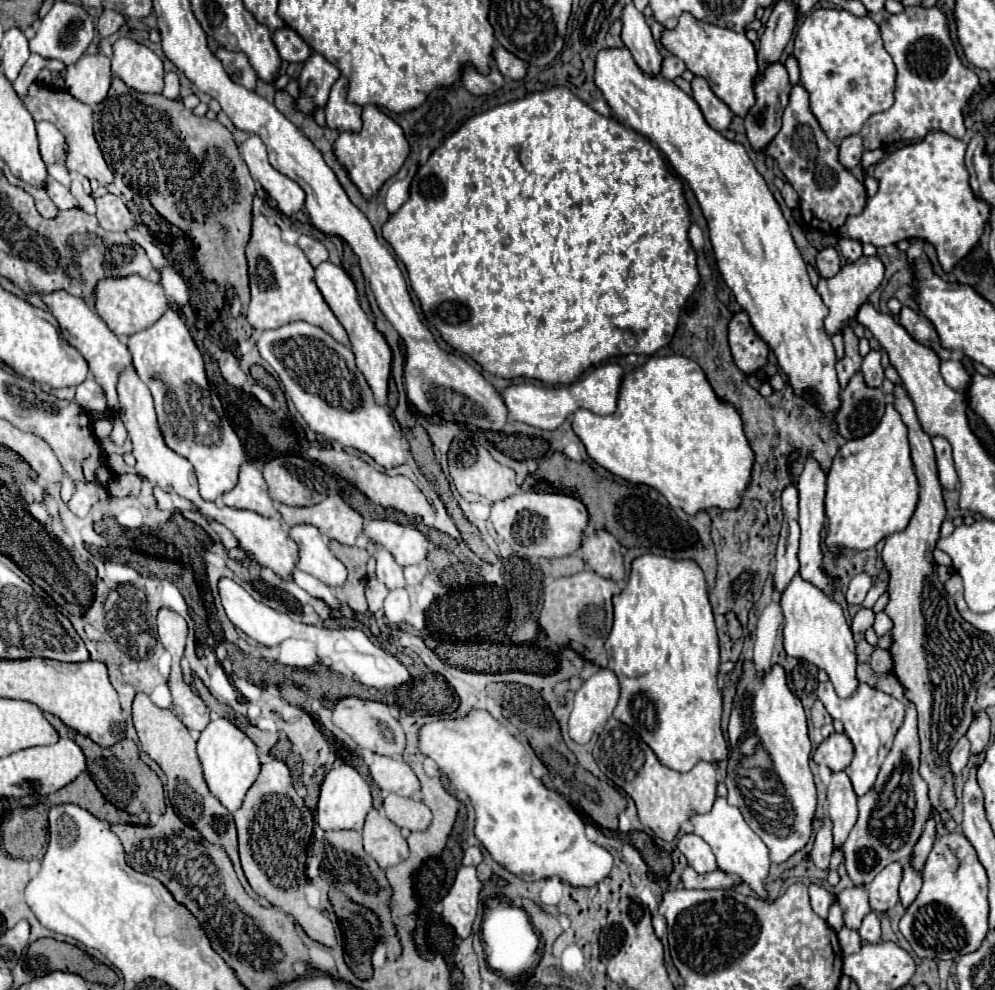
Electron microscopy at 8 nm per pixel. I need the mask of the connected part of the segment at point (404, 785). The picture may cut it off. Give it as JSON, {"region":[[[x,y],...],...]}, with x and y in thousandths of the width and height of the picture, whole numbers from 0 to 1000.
{"region":[[[376,763],[376,769],[372,773],[372,785],[384,799],[400,801],[404,805],[414,805],[422,797],[416,779],[402,765]]]}

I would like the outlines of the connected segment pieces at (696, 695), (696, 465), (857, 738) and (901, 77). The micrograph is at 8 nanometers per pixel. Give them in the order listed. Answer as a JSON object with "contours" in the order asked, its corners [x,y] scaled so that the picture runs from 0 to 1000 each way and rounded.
{"contours":[[[[653,559],[637,565],[629,597],[617,603],[617,633],[611,645],[611,676],[619,680],[625,696],[617,724],[639,736],[645,748],[671,777],[693,779],[702,769],[728,769],[732,765],[732,753],[724,734],[726,698],[720,692],[724,654],[710,586],[704,573],[697,567],[677,567]]],[[[685,359],[653,361],[647,371],[627,381],[621,413],[615,419],[603,421],[591,413],[581,413],[575,431],[601,470],[633,488],[647,488],[661,494],[675,512],[683,512],[691,520],[714,512],[740,514],[740,510],[744,510],[744,498],[752,494],[752,482],[756,482],[758,462],[748,441],[744,419],[732,405],[720,401],[704,369]]],[[[834,688],[824,690],[820,700],[822,700],[822,706],[828,710],[830,718],[834,720],[834,724],[846,728],[848,740],[858,751],[860,761],[858,761],[858,767],[852,773],[850,781],[852,781],[852,785],[858,793],[858,801],[862,805],[866,805],[868,801],[872,801],[872,797],[876,797],[876,793],[882,785],[884,773],[890,767],[890,763],[894,761],[896,748],[898,748],[898,744],[901,744],[901,740],[903,740],[903,736],[909,728],[909,710],[890,702],[890,700],[886,700],[886,698],[880,698],[880,696],[872,694],[870,690],[864,690],[862,698],[854,706],[844,706]]],[[[911,7],[903,15],[894,15],[884,23],[884,33],[888,41],[888,49],[894,54],[901,66],[901,90],[898,90],[898,106],[892,112],[876,116],[866,128],[864,136],[868,140],[868,151],[890,148],[892,142],[911,142],[911,140],[927,140],[935,130],[945,130],[961,140],[971,138],[967,110],[983,88],[983,76],[971,68],[955,39],[953,17],[945,7]]]]}

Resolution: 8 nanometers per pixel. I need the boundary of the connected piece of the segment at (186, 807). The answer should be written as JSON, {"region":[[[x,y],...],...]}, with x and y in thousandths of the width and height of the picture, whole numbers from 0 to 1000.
{"region":[[[139,700],[135,704],[135,710],[133,710],[133,726],[135,726],[135,734],[137,734],[137,740],[139,740],[139,746],[143,751],[143,757],[151,763],[151,767],[155,767],[161,777],[165,779],[167,783],[167,797],[169,797],[169,805],[171,805],[171,811],[175,815],[175,819],[179,821],[179,825],[183,829],[187,829],[189,833],[197,835],[205,847],[209,847],[211,852],[217,852],[217,854],[223,854],[233,872],[235,872],[235,878],[239,882],[239,888],[243,890],[247,902],[257,908],[261,914],[269,916],[271,912],[265,908],[265,906],[259,906],[251,894],[247,892],[245,888],[245,882],[243,882],[243,876],[241,876],[241,868],[239,868],[239,854],[237,854],[237,835],[235,835],[235,827],[233,823],[227,819],[227,815],[211,801],[207,789],[205,789],[205,783],[203,783],[203,775],[201,775],[201,769],[199,769],[199,763],[197,763],[197,748],[193,746],[191,738],[187,736],[187,732],[171,718],[171,716],[163,716],[159,712],[155,712],[149,702],[145,700]]]}

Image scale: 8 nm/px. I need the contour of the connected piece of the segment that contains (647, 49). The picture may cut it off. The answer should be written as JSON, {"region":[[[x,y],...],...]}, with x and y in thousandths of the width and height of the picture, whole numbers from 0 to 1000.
{"region":[[[629,5],[625,13],[625,41],[635,49],[635,58],[639,58],[639,66],[647,70],[647,74],[663,74],[665,56],[655,39],[653,27],[643,11],[637,5]]]}

